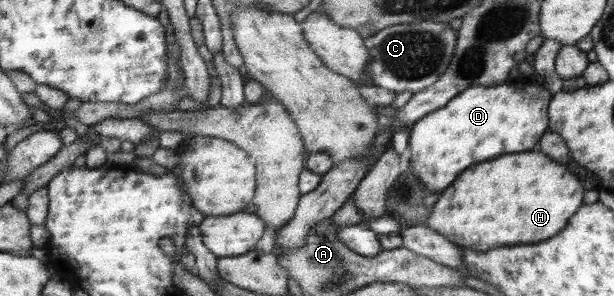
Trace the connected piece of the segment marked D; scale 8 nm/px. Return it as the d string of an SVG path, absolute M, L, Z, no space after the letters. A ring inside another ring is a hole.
M515 82L463 90L443 108L427 114L410 128L407 156L413 174L428 193L442 193L473 164L503 154L533 150L547 130L548 104L552 96L543 84L516 86Z

